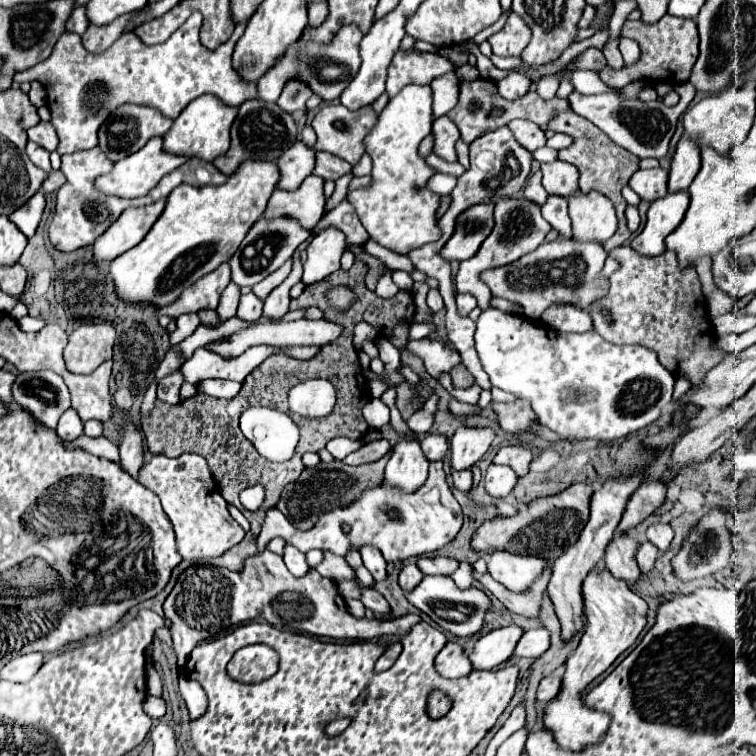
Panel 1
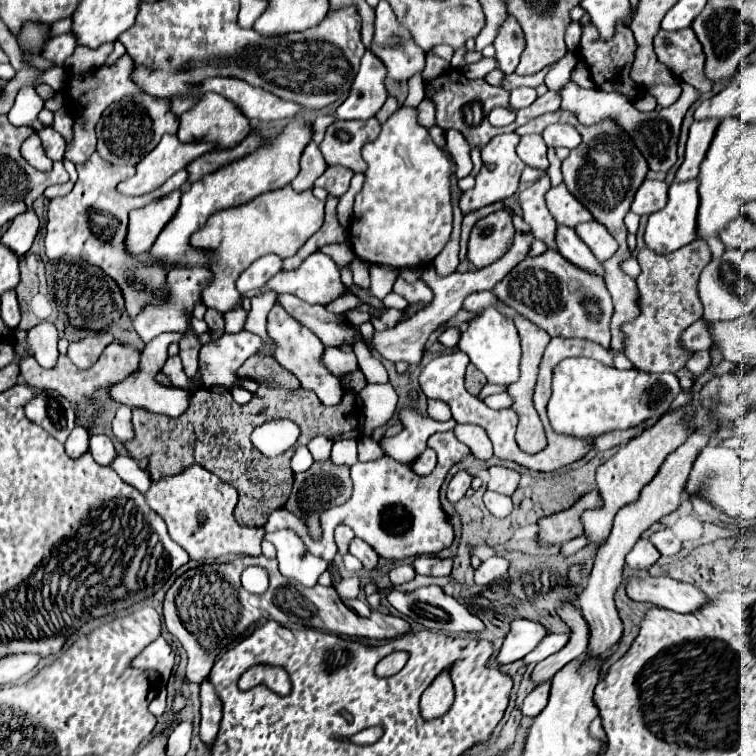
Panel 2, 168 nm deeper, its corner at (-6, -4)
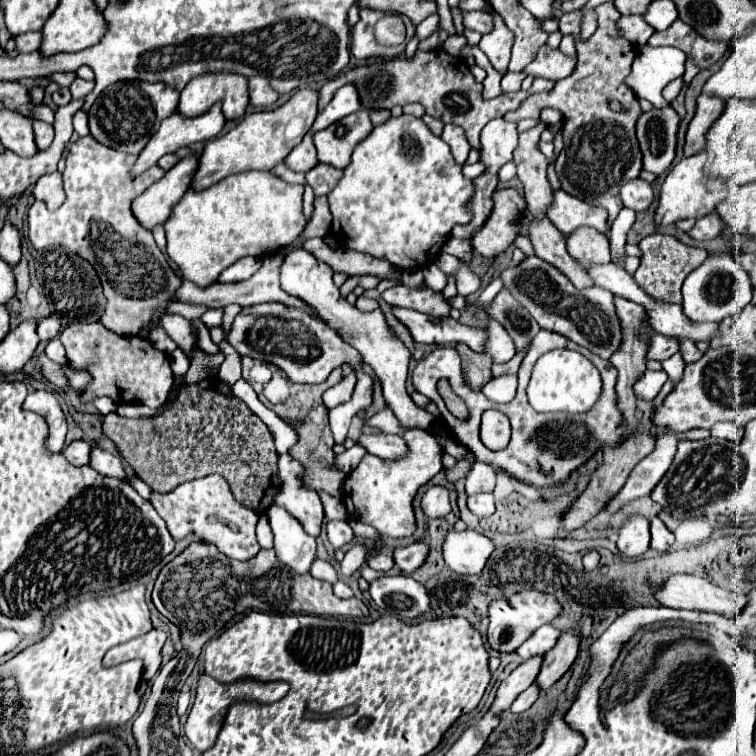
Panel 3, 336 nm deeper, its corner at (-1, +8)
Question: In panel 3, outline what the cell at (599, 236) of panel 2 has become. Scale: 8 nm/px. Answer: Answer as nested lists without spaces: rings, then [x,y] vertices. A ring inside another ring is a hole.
[[[578,232],[578,236],[572,236],[566,242],[566,250],[580,264],[580,268],[586,272],[592,266],[610,262],[608,238],[598,236],[596,232]]]

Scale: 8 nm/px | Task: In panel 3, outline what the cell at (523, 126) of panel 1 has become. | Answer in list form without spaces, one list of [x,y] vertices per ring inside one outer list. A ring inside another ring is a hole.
[[[536,124],[534,128],[520,134],[520,144],[514,150],[514,162],[518,166],[518,178],[524,186],[528,210],[536,220],[542,220],[552,206],[552,188],[546,178],[548,160],[538,150],[540,134],[546,126]]]

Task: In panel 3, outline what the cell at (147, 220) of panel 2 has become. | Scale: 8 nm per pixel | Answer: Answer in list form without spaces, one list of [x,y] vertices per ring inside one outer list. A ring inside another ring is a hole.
[[[198,154],[182,158],[174,168],[164,174],[162,180],[152,184],[144,194],[134,200],[134,216],[144,228],[152,230],[156,224],[164,224],[172,204],[176,204],[190,188],[192,176],[198,168],[198,158]]]

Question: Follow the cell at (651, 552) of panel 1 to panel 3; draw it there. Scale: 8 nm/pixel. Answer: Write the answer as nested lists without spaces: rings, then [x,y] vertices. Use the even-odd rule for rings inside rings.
[[[632,514],[620,528],[618,550],[628,558],[636,558],[642,556],[648,548],[650,548],[650,522],[640,514]]]

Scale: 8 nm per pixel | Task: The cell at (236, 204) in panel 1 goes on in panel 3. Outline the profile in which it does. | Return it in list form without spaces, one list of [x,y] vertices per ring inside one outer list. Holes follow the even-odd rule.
[[[306,88],[306,90],[296,90],[286,104],[274,110],[260,110],[244,116],[232,130],[206,142],[200,156],[200,166],[192,178],[192,188],[194,190],[208,188],[230,174],[274,168],[304,138],[316,114],[318,114],[318,90]]]

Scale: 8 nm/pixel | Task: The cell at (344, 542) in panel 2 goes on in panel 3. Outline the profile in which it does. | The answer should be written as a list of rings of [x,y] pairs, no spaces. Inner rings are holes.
[[[318,492],[318,496],[320,496],[320,502],[324,504],[326,520],[348,520],[348,512],[346,512],[342,498],[330,496],[326,492]]]

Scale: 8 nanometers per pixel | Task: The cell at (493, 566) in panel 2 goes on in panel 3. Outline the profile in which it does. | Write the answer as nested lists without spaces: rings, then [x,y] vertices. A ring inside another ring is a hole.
[[[452,528],[444,538],[442,558],[446,566],[458,574],[478,574],[492,550],[492,542],[484,534],[470,528],[462,532]]]

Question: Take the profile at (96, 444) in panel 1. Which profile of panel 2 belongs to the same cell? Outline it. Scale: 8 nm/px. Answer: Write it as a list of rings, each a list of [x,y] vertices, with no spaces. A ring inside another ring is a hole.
[[[117,454],[115,460],[111,462],[111,468],[133,488],[137,488],[141,494],[147,492],[149,488],[149,476],[139,468],[137,460],[133,460],[129,454]]]

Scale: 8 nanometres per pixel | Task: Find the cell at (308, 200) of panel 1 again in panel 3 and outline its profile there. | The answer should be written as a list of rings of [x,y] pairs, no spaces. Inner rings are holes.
[[[242,172],[228,176],[206,190],[188,190],[180,202],[172,206],[170,216],[164,222],[166,232],[166,252],[168,258],[178,266],[182,278],[194,284],[214,284],[218,272],[234,264],[244,256],[264,258],[274,250],[288,246],[306,226],[306,216],[302,212],[302,184],[288,184],[276,178],[272,172]]]

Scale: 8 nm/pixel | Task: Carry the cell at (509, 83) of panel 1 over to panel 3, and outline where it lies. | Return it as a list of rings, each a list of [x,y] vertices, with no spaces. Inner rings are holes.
[[[506,72],[506,76],[502,78],[502,90],[504,92],[516,92],[516,90],[520,90],[520,84],[522,84],[524,78],[526,78],[524,72],[520,72],[520,74]]]

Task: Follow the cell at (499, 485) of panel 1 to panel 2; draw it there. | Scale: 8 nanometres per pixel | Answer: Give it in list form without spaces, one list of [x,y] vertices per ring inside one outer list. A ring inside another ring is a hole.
[[[491,490],[485,492],[483,502],[485,502],[487,510],[489,510],[493,516],[497,516],[497,518],[505,518],[505,516],[509,516],[511,510],[513,510],[511,496],[503,496],[503,494],[497,494],[497,492],[491,492]]]

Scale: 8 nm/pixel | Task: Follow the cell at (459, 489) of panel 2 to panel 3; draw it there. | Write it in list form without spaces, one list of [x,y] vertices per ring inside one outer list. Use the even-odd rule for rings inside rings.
[[[432,486],[422,496],[422,512],[426,518],[442,518],[450,512],[450,500],[448,500],[448,488],[446,486]]]

